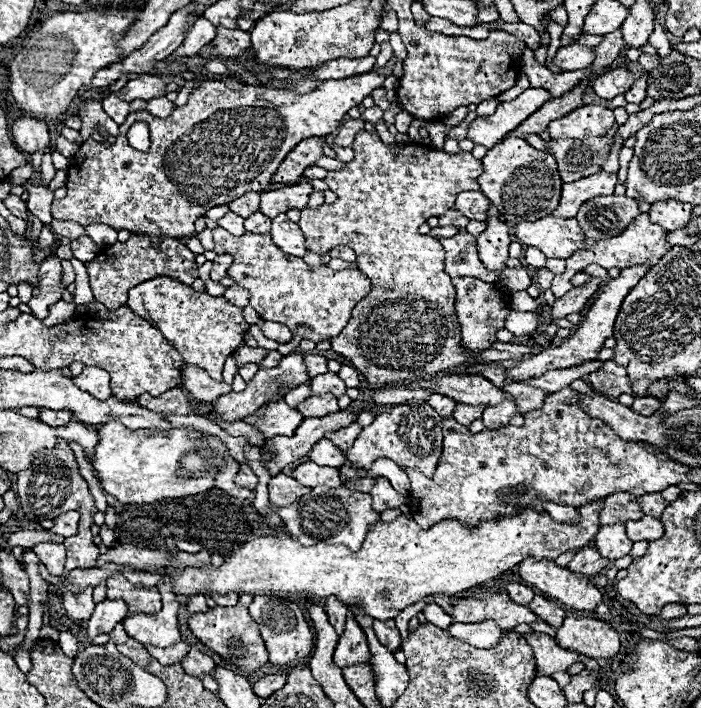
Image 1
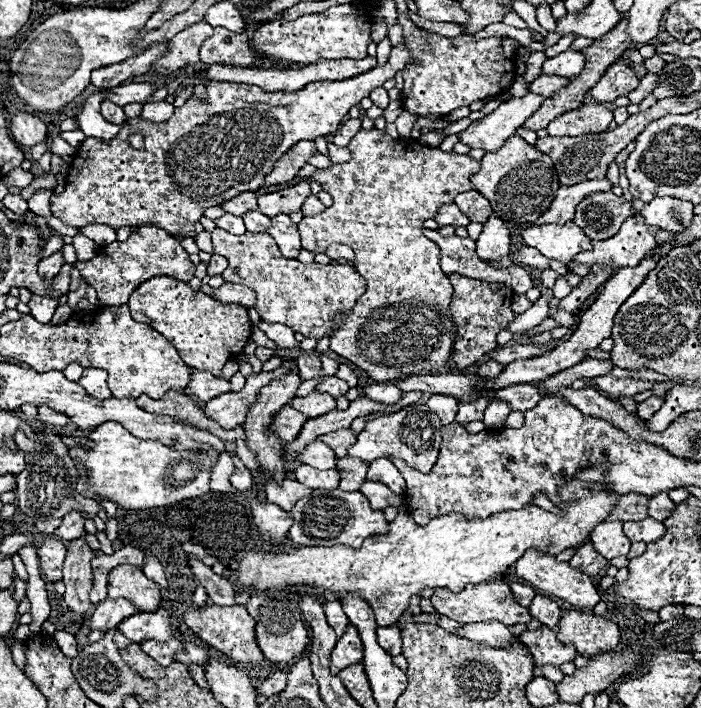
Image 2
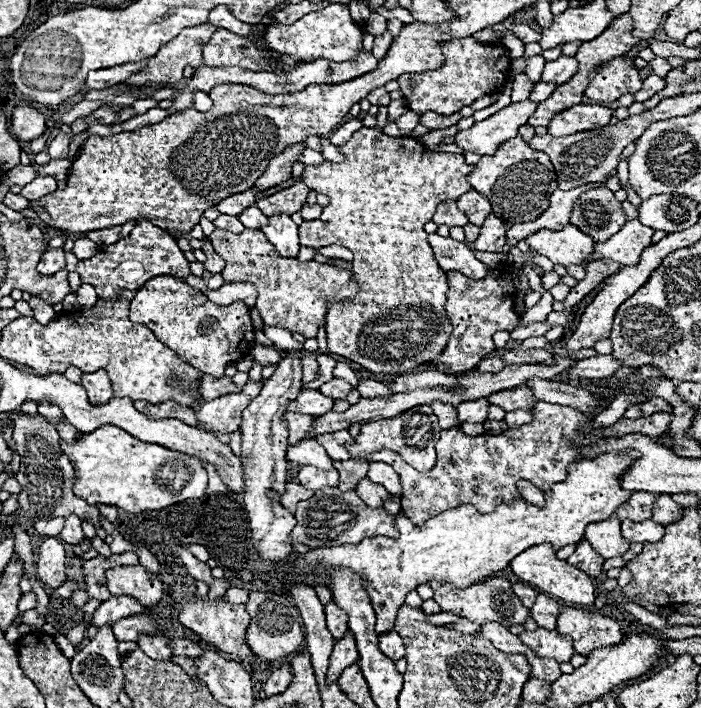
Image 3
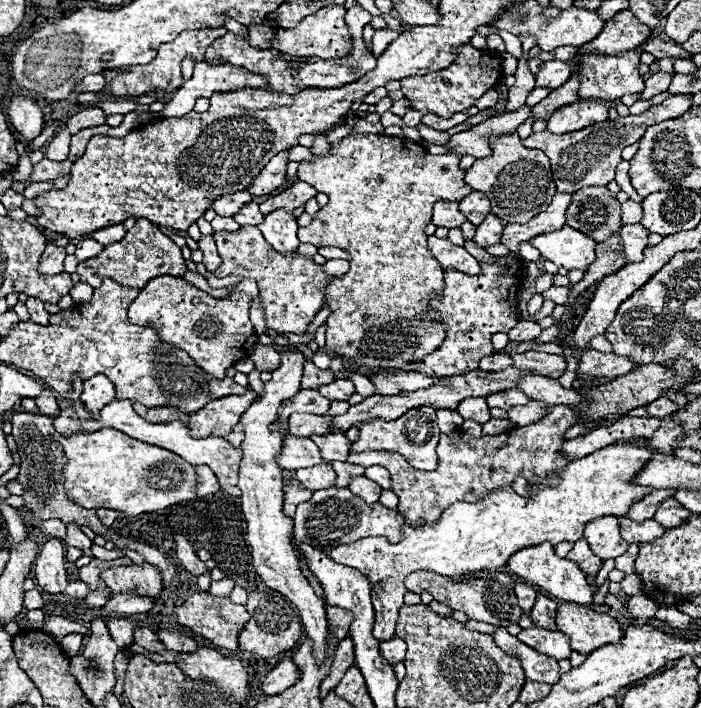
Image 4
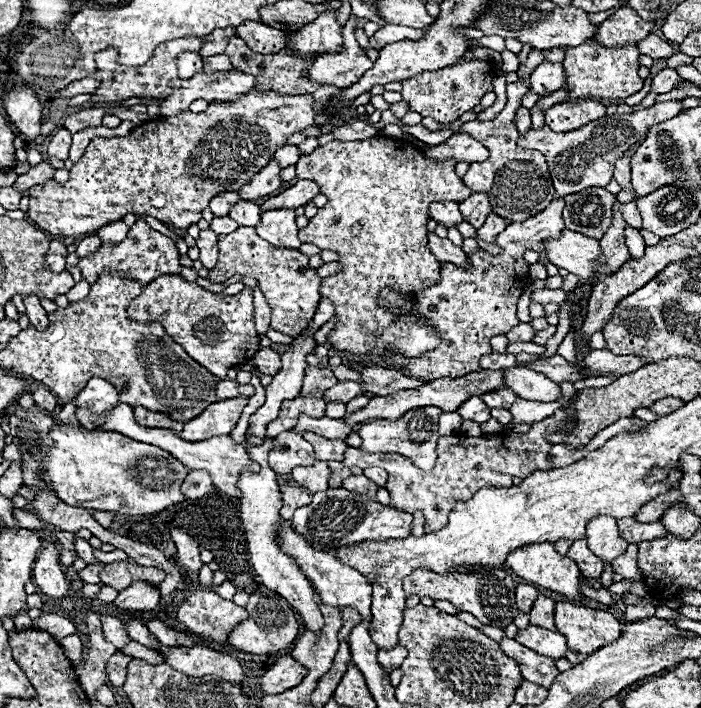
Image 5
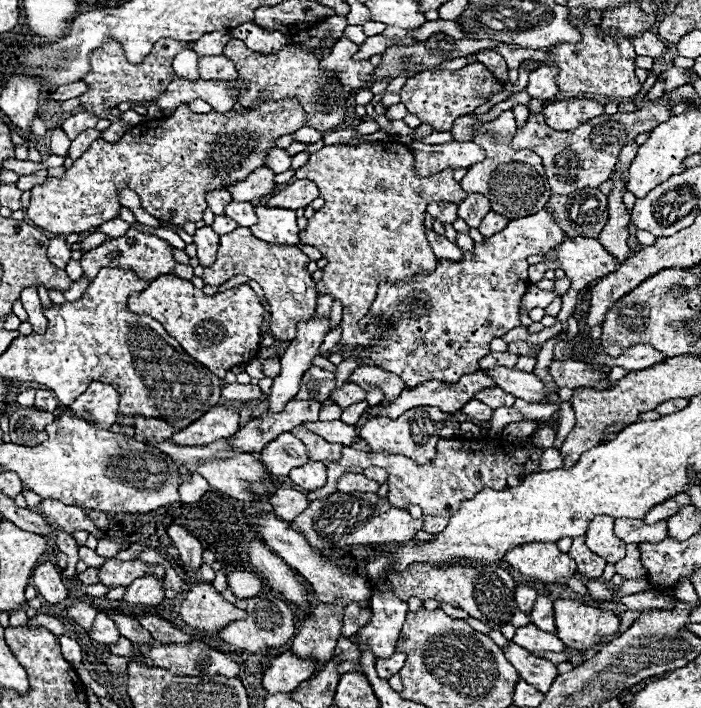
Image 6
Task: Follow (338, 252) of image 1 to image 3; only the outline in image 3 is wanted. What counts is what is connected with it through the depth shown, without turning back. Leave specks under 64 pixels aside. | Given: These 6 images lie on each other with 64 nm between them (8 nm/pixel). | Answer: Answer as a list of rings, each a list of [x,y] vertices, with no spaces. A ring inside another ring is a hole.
[[[324,246],[318,250],[318,254],[322,256],[328,256],[328,258],[336,258],[336,260],[346,260],[346,262],[352,262],[352,252],[344,246]]]

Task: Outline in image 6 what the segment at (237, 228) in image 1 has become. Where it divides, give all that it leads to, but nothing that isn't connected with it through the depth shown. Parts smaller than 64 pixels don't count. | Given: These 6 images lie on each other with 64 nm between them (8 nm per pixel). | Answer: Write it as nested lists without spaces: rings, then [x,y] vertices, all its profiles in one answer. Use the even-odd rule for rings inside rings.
[[[216,216],[216,220],[214,220],[214,224],[212,224],[212,228],[214,228],[214,232],[216,234],[226,234],[226,232],[232,232],[232,230],[236,230],[238,228],[238,224],[236,222],[232,222],[228,216]]]

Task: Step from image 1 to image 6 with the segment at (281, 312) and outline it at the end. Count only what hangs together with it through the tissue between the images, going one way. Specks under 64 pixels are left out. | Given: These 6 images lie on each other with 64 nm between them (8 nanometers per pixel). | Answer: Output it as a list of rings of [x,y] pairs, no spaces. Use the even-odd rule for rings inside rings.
[[[236,228],[234,232],[220,236],[220,248],[216,262],[204,270],[202,280],[210,286],[224,284],[228,278],[244,274],[256,280],[264,296],[272,308],[272,320],[270,320],[270,332],[278,340],[294,340],[296,336],[296,324],[298,320],[310,320],[316,310],[316,282],[312,274],[306,270],[308,256],[302,254],[298,246],[276,246],[276,244],[264,244],[262,240],[256,240],[252,236],[250,228]]]

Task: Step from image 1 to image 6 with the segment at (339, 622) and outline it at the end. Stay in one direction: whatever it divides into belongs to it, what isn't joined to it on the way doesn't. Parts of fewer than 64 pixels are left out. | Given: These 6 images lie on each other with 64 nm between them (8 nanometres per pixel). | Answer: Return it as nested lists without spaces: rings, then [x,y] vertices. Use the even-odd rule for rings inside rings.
[[[346,604],[344,610],[344,626],[342,626],[342,636],[350,638],[352,634],[358,632],[358,628],[362,628],[362,624],[366,624],[372,618],[372,610],[368,606],[360,606],[360,604]]]

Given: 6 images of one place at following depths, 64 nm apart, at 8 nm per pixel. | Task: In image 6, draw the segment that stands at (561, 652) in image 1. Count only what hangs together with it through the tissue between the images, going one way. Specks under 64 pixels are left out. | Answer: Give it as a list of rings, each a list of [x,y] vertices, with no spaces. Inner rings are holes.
[[[534,624],[518,628],[512,640],[530,652],[564,652],[566,648],[564,642],[556,634],[542,632]]]

